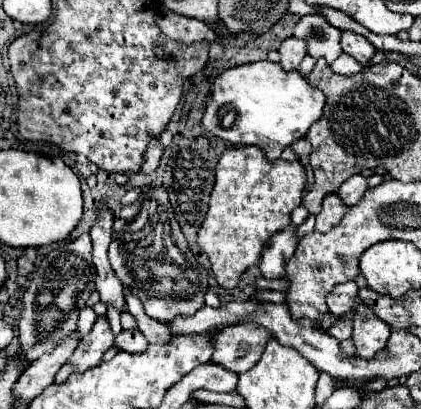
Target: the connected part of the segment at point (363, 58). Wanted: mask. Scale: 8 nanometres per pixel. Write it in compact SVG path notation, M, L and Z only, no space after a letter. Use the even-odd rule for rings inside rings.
M341 31L341 49L363 65L369 63L375 53L375 47L363 35L357 35L353 31Z

